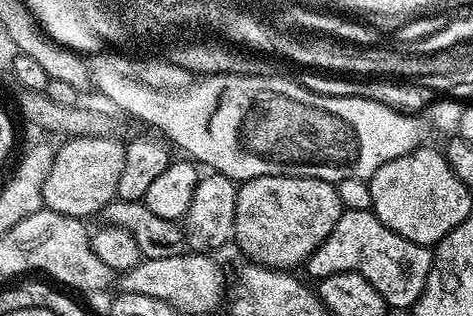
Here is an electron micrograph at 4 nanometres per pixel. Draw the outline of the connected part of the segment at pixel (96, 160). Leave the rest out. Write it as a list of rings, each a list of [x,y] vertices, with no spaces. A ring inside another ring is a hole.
[[[110,135],[102,137],[73,137],[64,140],[60,149],[54,150],[51,158],[49,173],[45,175],[43,187],[43,204],[48,209],[57,211],[61,215],[69,215],[80,219],[88,219],[94,215],[102,214],[103,208],[110,201],[116,200],[118,178],[121,175],[122,167],[125,163],[125,145],[121,140],[114,141]]]

